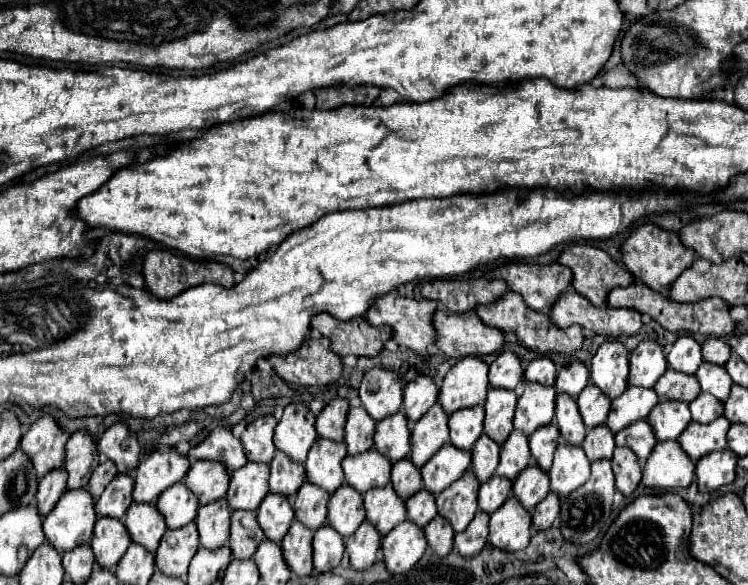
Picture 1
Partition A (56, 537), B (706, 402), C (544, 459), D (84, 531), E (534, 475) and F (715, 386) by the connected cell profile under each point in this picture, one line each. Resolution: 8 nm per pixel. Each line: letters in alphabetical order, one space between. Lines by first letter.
A D
B
C
E
F

